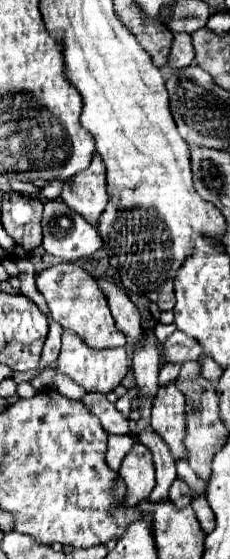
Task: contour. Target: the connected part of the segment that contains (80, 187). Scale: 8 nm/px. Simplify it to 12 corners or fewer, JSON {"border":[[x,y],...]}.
{"border":[[99,153],[71,177],[63,203],[97,225],[109,197]]}

